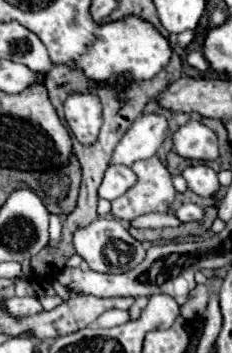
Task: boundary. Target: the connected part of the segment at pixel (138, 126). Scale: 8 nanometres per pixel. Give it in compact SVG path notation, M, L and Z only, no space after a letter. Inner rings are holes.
M141 114L119 140L113 152L113 164L131 166L137 160L151 158L157 154L167 132L169 122L163 114Z

